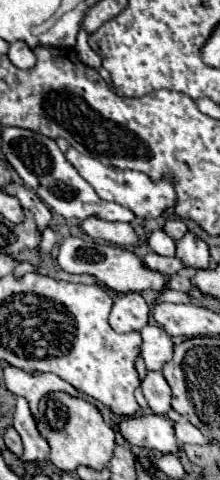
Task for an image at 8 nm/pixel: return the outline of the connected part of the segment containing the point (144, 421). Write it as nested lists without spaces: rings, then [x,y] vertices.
[[[142,415],[122,419],[118,429],[128,443],[144,449],[154,449],[164,455],[166,453],[176,455],[182,449],[174,433],[174,423],[162,415]]]

